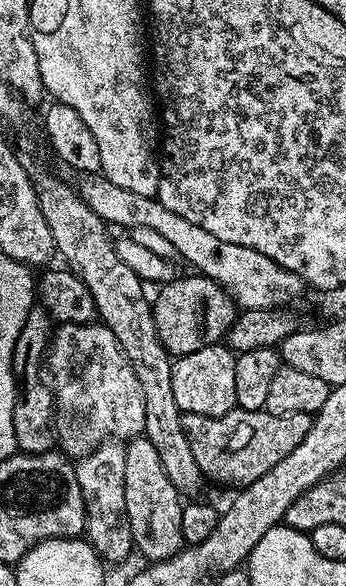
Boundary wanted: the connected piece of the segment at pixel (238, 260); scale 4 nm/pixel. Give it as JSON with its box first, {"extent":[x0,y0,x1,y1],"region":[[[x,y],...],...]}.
{"extent":[75,173,307,310],"region":[[[81,173],[76,176],[75,186],[79,197],[99,213],[99,217],[114,228],[130,229],[137,226],[150,228],[164,236],[166,241],[175,245],[178,256],[190,263],[192,270],[198,275],[205,275],[215,281],[224,291],[233,296],[238,308],[247,310],[284,308],[292,299],[300,297],[307,291],[305,280],[295,273],[283,269],[271,257],[263,257],[255,249],[247,249],[247,245],[231,245],[231,241],[222,241],[207,233],[200,225],[187,221],[187,217],[179,217],[179,213],[171,213],[167,205],[163,205],[155,197],[143,197],[143,193],[131,193],[131,189],[122,189],[115,185],[104,173]]]}

